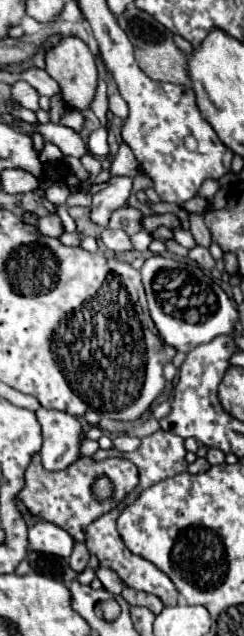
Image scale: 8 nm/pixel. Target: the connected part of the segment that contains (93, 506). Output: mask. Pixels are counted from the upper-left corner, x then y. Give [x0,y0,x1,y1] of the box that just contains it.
[19,454,137,540]

